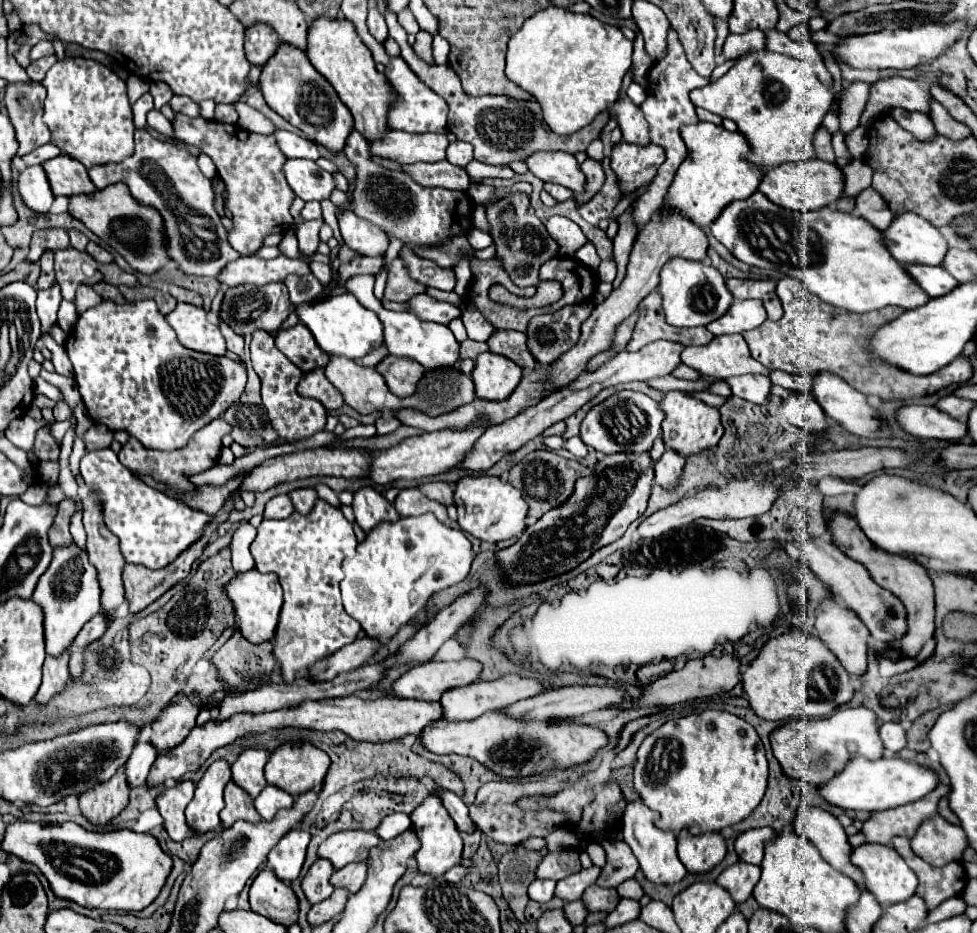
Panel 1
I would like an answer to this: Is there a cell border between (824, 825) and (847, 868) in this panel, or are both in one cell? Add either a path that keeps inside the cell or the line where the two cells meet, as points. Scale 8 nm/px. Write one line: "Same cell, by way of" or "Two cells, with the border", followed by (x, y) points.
Same cell, by way of (832, 846)

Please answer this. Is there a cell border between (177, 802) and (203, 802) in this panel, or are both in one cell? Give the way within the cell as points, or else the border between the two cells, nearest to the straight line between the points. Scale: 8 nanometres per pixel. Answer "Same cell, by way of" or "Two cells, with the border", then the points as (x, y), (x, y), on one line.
Two cells, with the border (195, 834), (193, 828), (191, 828), (191, 826), (187, 824), (185, 810), (187, 809), (187, 806), (191, 803), (191, 800), (194, 798), (196, 783)

